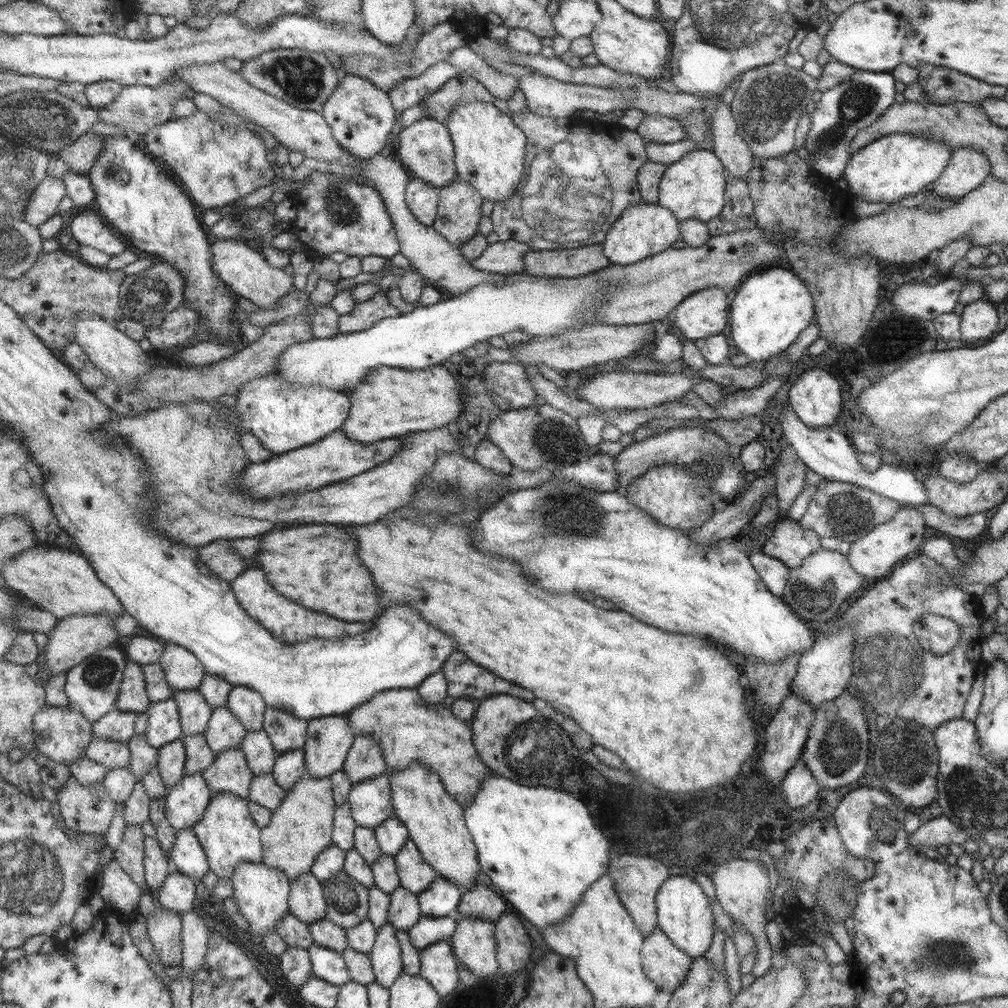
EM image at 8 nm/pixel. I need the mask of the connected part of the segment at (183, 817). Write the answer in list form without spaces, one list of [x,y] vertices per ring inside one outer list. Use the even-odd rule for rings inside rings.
[[[202,774],[185,775],[169,790],[167,818],[178,831],[193,828],[206,815],[213,798],[213,790]]]

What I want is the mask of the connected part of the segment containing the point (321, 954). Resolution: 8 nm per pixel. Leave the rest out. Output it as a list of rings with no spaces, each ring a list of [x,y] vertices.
[[[315,942],[308,951],[312,958],[313,972],[321,980],[338,987],[352,980],[343,953],[327,948],[325,945],[318,945]]]

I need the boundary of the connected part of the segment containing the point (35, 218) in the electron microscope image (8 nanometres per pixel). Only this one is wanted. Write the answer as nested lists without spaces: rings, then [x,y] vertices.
[[[48,176],[34,188],[32,199],[26,210],[26,221],[33,226],[41,226],[51,216],[57,214],[61,200],[68,196],[64,179]]]

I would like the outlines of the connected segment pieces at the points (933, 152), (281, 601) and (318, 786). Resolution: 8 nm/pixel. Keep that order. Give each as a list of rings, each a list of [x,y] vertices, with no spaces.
[[[894,132],[874,140],[873,143],[864,146],[862,150],[850,155],[841,176],[846,180],[849,190],[855,194],[857,200],[886,202],[887,204],[895,205],[907,194],[917,194],[924,185],[927,186],[927,184],[934,182],[942,174],[944,168],[948,166],[951,155],[952,151],[949,145],[939,141],[926,140],[923,135],[916,135],[915,133]]]
[[[250,565],[246,572],[242,572],[232,584],[235,594],[238,596],[238,602],[243,605],[243,608],[246,608],[247,612],[264,627],[271,629],[275,636],[289,644],[310,638],[336,639],[358,635],[372,627],[369,621],[350,623],[339,620],[337,617],[331,618],[331,616],[327,616],[327,613],[315,612],[315,610],[301,606],[297,601],[283,596],[283,593],[280,593],[271,584],[267,573],[259,566]]]
[[[303,776],[299,782],[286,794],[282,806],[277,809],[271,819],[270,825],[262,832],[263,863],[269,868],[277,868],[285,872],[293,882],[303,874],[311,874],[313,864],[320,852],[323,852],[327,845],[333,843],[332,834],[334,831],[334,818],[337,814],[338,804],[334,798],[333,780],[331,777],[315,779],[311,776]]]

